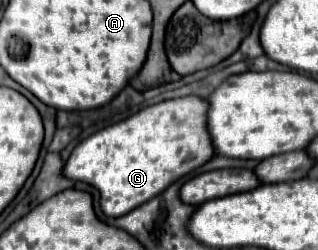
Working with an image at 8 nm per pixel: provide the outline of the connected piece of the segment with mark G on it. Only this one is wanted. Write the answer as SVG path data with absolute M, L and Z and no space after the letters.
M198 96L148 106L82 140L64 164L62 176L94 186L100 192L100 208L108 218L124 216L148 198L164 192L174 180L206 164L212 156L222 155L214 152L206 130L206 110L206 100Z

